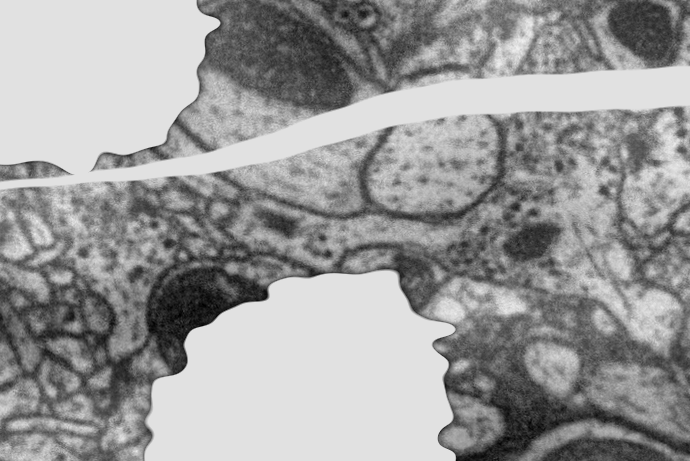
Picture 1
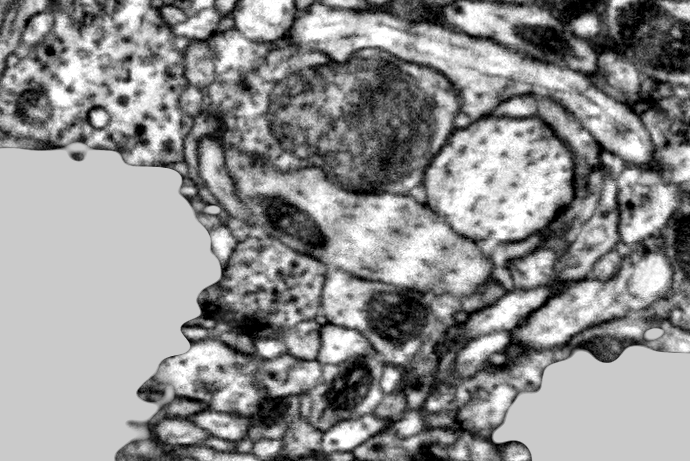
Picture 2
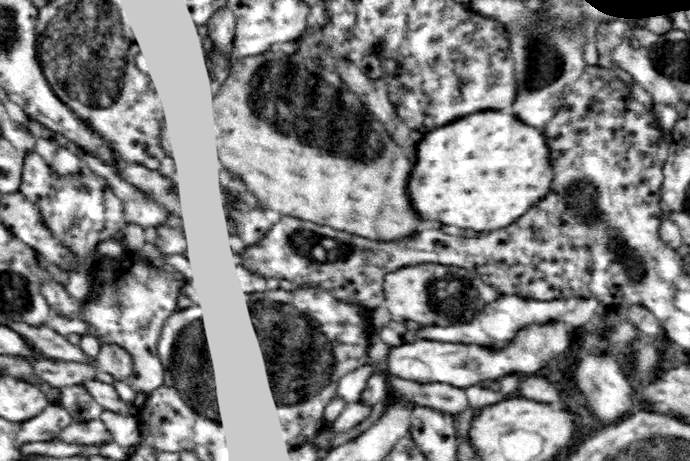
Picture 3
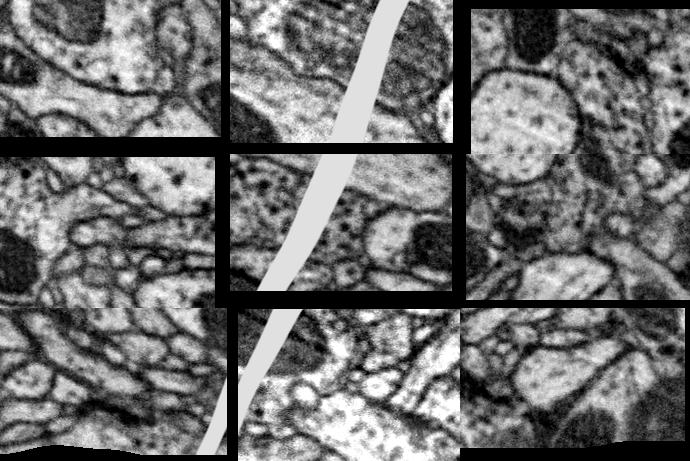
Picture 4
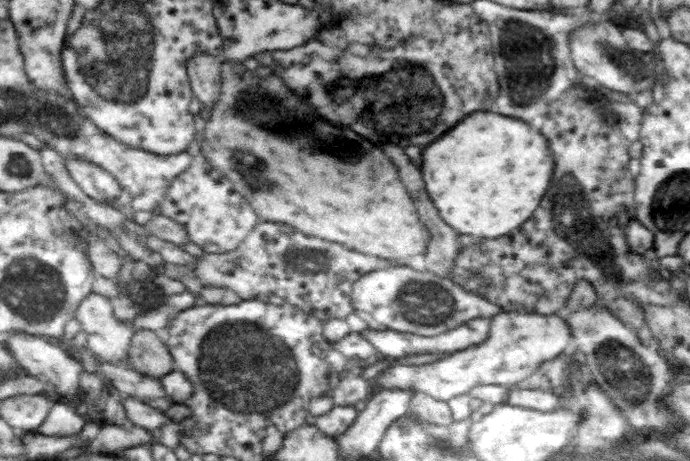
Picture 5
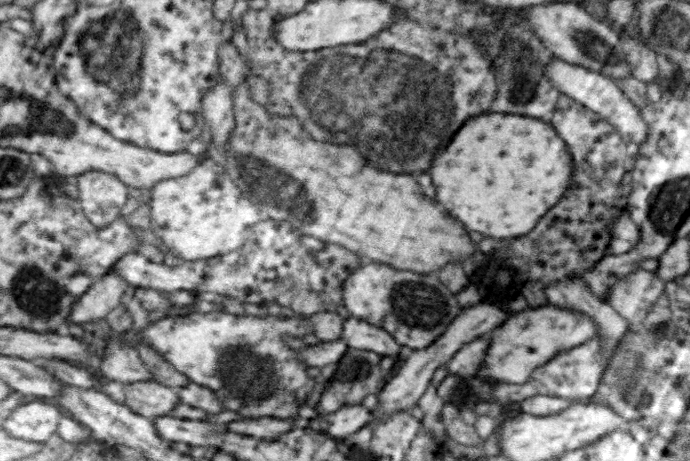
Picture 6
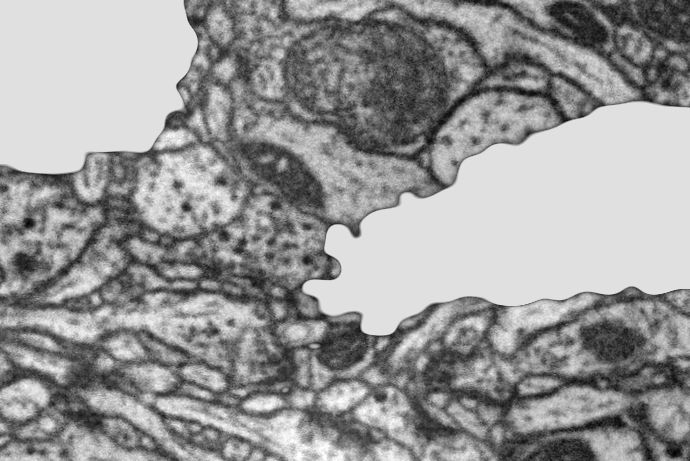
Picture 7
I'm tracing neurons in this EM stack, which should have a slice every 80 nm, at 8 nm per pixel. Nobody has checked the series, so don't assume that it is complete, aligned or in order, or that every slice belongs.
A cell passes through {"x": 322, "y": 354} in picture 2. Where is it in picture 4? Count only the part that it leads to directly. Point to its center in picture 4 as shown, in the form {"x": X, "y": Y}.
{"x": 402, "y": 286}

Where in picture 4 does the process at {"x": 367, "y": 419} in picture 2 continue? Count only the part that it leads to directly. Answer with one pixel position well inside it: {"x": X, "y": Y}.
{"x": 377, "y": 387}

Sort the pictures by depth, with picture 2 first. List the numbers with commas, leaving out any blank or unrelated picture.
2, 7, 6, 4, 5, 3, 1

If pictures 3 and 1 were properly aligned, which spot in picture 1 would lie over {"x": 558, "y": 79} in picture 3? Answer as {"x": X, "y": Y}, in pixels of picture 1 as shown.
{"x": 521, "y": 39}

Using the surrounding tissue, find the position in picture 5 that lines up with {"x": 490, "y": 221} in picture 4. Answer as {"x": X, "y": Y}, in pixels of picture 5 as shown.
{"x": 459, "y": 272}

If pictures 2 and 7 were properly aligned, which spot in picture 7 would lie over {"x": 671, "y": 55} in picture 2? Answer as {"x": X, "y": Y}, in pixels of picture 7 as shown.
{"x": 688, "y": 37}

